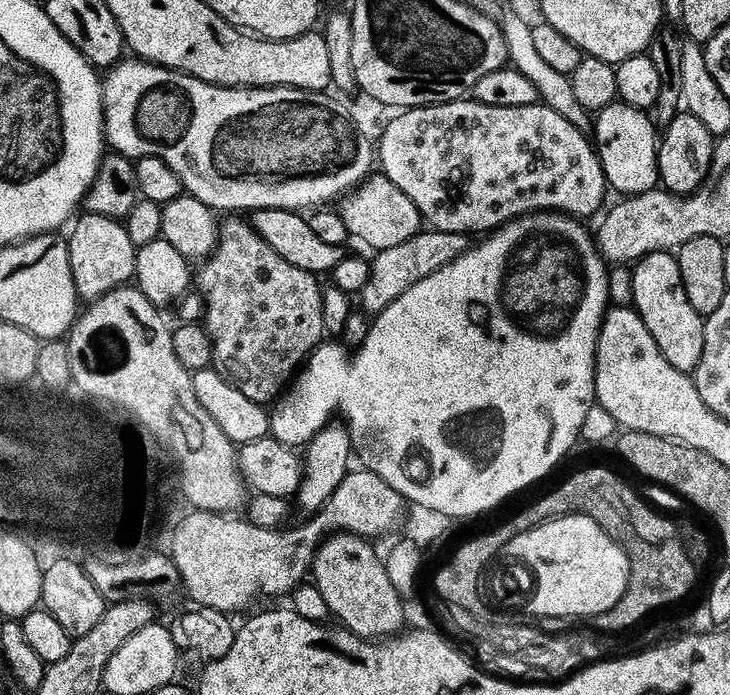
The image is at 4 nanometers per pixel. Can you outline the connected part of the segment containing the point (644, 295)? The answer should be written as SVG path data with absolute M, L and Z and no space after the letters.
M666 251L641 256L631 269L631 278L631 307L635 308L642 318L646 330L650 330L658 350L662 350L670 366L674 366L680 372L691 373L700 360L704 321L701 313L696 312L686 298L682 274L678 270L675 255L671 251Z

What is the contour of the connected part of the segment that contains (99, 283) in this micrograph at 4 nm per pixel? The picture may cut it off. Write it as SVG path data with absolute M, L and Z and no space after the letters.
M84 212L75 217L71 228L72 233L66 236L70 270L74 274L76 294L81 301L96 300L107 291L127 285L135 277L137 246L130 242L127 227L117 217Z

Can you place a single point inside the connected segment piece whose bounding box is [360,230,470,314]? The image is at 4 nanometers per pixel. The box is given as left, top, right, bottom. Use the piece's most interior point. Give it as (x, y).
(394, 269)

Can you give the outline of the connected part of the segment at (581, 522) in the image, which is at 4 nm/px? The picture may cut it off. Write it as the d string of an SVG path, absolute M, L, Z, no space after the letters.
M558 516L554 520L545 520L543 524L535 524L530 530L516 536L514 546L516 547L516 552L520 552L520 556L524 556L524 560L531 562L532 568L536 568L536 576L540 576L540 593L536 595L536 604L532 604L532 608L536 608L536 618L561 618L560 616L588 616L588 618L594 618L599 612L610 610L610 606L614 606L614 602L618 602L618 598L622 598L622 594L628 585L627 554L615 540L611 540L602 531L598 526L598 522L594 522L585 516Z

